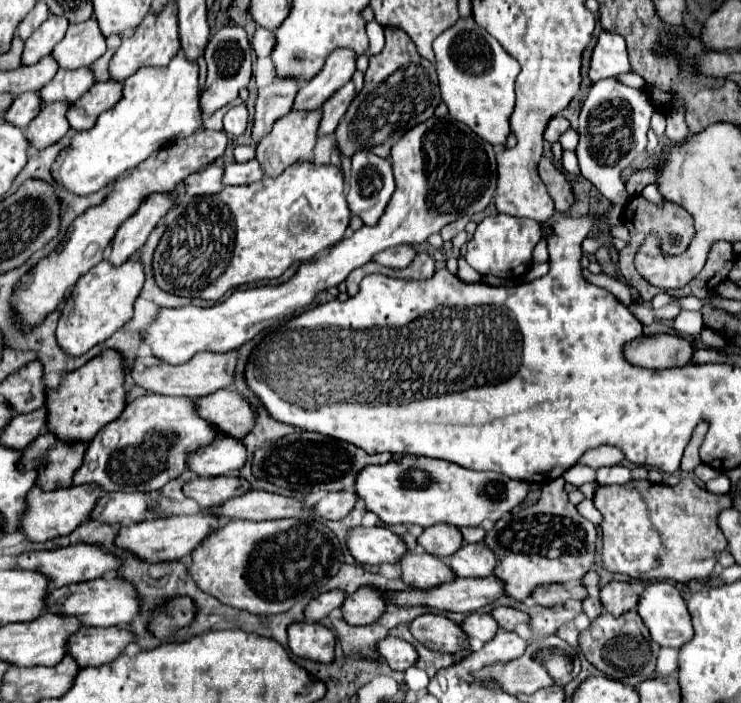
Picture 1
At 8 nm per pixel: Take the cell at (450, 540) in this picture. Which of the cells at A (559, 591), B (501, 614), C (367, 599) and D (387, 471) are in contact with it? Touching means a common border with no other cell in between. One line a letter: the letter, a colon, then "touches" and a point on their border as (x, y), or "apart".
A: apart
B: apart
C: apart
D: touches (442, 522)

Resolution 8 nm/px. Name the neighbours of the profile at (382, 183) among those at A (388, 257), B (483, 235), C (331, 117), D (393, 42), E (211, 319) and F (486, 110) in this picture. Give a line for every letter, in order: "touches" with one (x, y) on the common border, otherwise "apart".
A: apart
B: apart
C: apart
D: touches (371, 152)
E: touches (389, 199)
F: apart

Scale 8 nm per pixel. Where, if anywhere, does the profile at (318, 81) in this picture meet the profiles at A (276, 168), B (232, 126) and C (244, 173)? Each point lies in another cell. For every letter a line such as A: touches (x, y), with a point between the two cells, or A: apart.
A: touches (306, 110)
B: apart
C: apart

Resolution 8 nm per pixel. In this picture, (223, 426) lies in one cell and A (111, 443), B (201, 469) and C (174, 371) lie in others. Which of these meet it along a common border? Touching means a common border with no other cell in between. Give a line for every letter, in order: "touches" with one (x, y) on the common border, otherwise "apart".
A: touches (202, 418)
B: touches (229, 436)
C: touches (211, 392)

